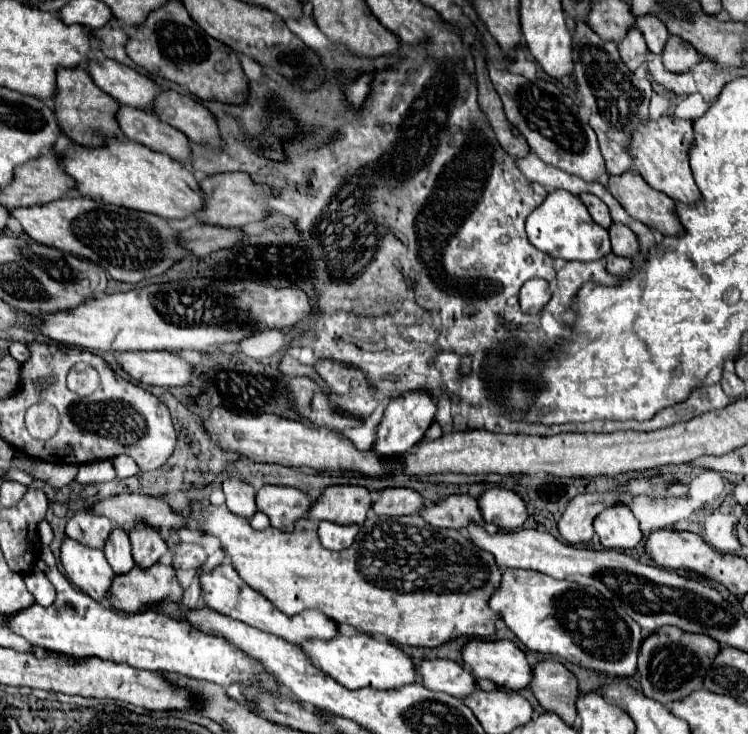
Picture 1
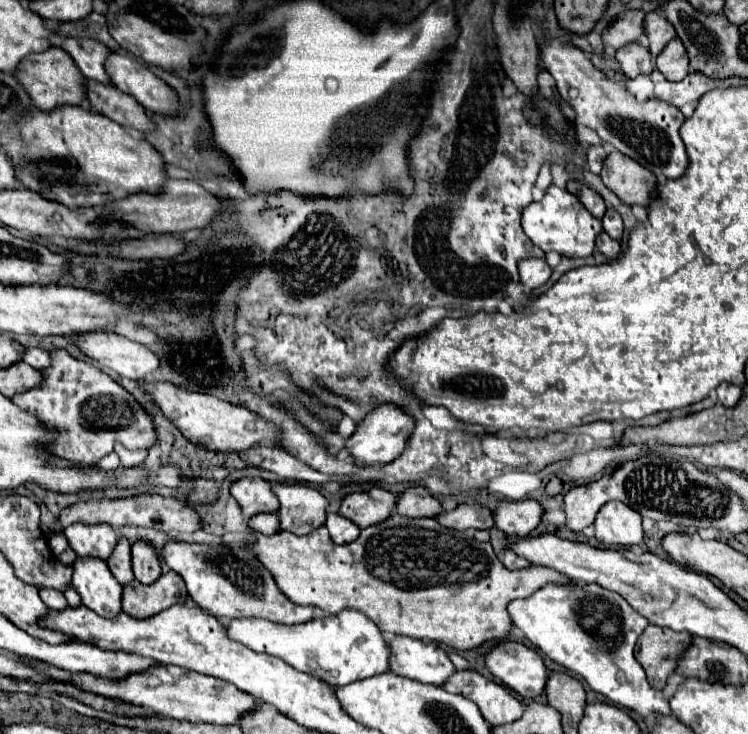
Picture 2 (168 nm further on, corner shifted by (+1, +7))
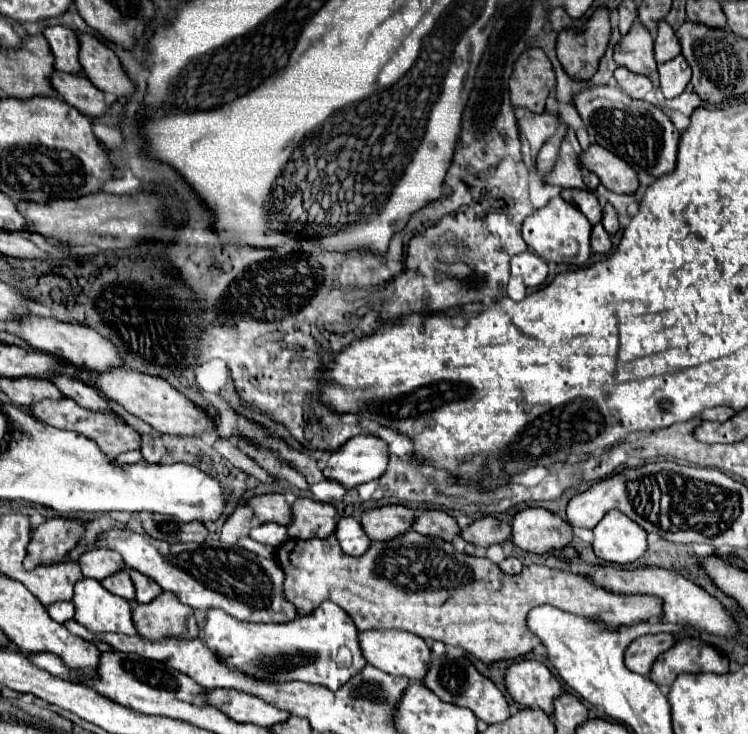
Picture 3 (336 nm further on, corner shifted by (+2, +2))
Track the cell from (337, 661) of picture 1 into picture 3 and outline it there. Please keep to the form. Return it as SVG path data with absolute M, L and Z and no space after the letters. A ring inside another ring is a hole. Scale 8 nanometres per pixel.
M324 601L310 615L290 623L246 623L230 617L222 609L210 609L206 619L204 643L230 667L248 671L258 679L306 681L338 691L368 661L358 643L358 629L350 615L336 603ZM350 653L350 657L348 657Z

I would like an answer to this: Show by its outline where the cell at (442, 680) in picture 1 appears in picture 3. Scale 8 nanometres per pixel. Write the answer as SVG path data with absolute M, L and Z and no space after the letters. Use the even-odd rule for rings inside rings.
M382 629L382 631L362 631L360 641L362 641L362 653L366 655L366 661L374 667L396 677L408 677L410 681L422 681L428 675L428 669L432 665L432 651L428 649L424 639L406 631Z

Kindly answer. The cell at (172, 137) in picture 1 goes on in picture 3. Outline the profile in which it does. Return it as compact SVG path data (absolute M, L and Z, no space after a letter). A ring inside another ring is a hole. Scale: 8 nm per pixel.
M52 73L52 85L62 95L62 99L76 107L80 113L90 115L90 117L102 117L110 107L104 101L104 91L94 87L90 79L80 77L80 75L70 75L70 73Z

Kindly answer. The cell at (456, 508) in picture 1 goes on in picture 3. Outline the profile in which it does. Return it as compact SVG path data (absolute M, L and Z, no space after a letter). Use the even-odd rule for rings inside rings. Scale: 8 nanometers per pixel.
M480 517L472 525L462 529L460 537L474 545L488 547L492 543L502 543L510 539L510 525L504 521L498 521L496 517Z

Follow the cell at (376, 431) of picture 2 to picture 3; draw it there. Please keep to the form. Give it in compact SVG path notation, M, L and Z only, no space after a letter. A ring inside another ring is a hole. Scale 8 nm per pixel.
M360 433L338 447L324 467L324 477L342 483L346 489L382 477L390 461L388 445L368 433Z

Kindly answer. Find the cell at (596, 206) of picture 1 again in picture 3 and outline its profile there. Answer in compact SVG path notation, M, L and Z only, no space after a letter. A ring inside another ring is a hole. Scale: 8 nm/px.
M562 189L560 195L568 203L574 203L592 225L602 221L602 205L600 205L598 197L594 193L590 193L588 189Z

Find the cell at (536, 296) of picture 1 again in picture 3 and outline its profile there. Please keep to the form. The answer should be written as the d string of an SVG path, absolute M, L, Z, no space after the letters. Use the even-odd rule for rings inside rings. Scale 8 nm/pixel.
M530 251L516 255L510 261L510 267L512 267L512 275L522 277L528 287L538 287L548 277L548 265L538 255L534 255Z

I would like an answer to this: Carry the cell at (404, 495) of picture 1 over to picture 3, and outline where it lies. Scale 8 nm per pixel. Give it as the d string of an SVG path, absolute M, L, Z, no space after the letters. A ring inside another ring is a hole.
M424 509L420 515L414 519L412 529L422 533L422 535L434 535L442 539L454 539L460 533L460 527L456 525L454 517L450 517L442 509Z

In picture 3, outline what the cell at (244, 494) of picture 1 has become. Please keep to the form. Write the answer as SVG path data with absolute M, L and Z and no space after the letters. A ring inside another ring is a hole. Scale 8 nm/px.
M268 493L268 495L256 495L246 501L246 505L254 513L256 523L290 523L290 505L286 503L286 497L282 493Z

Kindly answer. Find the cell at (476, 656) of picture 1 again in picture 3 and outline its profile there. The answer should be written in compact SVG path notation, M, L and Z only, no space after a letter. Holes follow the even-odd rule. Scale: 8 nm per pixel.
M534 659L512 663L504 673L504 685L516 703L530 709L542 709L548 715L554 709L552 701L562 691L550 669Z

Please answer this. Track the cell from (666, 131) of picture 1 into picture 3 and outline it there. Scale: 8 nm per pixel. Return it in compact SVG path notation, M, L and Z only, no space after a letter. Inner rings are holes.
M618 85L586 87L574 95L574 105L588 129L590 139L624 159L636 173L642 169L652 177L662 177L674 171L680 131L658 105L644 99L632 99Z

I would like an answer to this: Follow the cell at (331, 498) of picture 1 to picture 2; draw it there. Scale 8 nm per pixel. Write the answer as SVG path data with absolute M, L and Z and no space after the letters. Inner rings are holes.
M373 486L369 492L355 492L347 494L341 502L339 514L353 520L359 528L375 526L383 522L383 518L393 514L393 508L397 504L397 496Z

